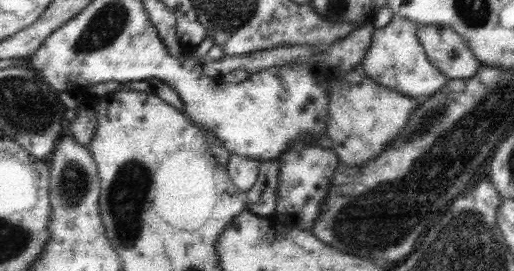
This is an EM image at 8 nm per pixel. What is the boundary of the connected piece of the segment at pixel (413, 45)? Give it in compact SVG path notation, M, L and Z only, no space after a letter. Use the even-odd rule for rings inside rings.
M396 16L383 28L375 28L370 48L358 65L376 84L414 97L417 102L423 102L425 98L442 88L450 78L428 60L425 49L418 40L417 27L417 23Z

